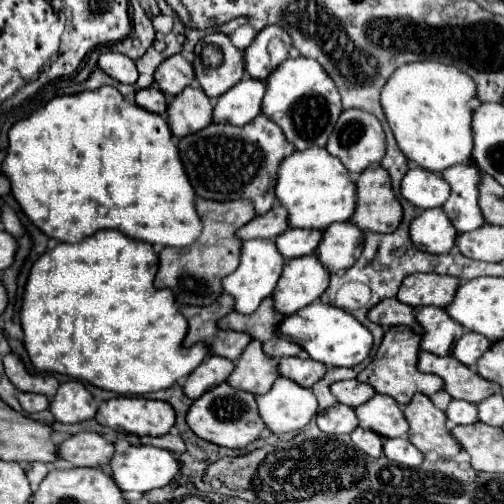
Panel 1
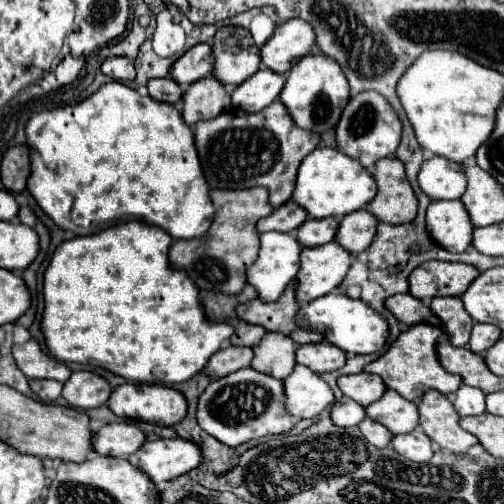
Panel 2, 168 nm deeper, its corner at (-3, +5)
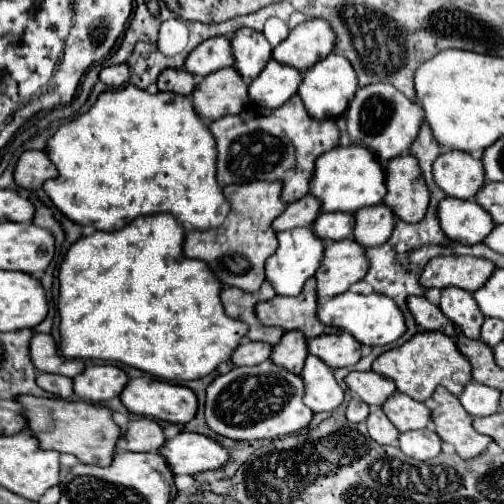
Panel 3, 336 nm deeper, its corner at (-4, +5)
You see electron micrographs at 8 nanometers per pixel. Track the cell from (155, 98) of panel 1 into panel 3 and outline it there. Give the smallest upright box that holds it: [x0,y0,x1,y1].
[158,69,196,95]

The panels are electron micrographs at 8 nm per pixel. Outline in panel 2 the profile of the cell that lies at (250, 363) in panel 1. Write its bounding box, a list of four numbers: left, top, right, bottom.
[251,333,295,379]

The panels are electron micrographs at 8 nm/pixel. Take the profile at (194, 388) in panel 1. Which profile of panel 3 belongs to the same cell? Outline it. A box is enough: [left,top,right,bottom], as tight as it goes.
[232,341,272,365]

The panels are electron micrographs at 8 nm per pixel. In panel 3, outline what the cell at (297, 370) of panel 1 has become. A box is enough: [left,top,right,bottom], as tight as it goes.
[308,331,362,369]

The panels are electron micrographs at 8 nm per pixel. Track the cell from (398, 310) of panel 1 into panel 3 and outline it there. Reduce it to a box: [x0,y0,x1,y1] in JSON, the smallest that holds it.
[408,297,456,337]

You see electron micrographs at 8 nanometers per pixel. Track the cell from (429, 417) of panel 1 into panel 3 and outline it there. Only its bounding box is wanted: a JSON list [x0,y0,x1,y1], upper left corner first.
[432,387,492,459]

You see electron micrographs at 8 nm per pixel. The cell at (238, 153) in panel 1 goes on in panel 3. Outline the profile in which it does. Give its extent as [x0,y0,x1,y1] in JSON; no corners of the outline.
[210,95,340,203]

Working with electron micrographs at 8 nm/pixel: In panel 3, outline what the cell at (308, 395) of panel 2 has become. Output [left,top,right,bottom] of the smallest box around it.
[300,355,344,411]

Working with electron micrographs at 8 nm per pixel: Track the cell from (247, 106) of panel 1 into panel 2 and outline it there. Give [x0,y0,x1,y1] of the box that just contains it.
[231,67,285,113]

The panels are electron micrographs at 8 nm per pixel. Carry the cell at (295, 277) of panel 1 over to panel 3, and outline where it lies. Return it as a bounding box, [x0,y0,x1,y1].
[316,239,368,297]

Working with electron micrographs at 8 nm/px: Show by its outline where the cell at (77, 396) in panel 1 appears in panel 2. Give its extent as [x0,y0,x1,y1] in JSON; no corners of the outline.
[61,371,111,411]

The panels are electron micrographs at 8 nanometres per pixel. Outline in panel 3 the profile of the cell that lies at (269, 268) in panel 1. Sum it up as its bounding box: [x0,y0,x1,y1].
[266,227,324,295]

